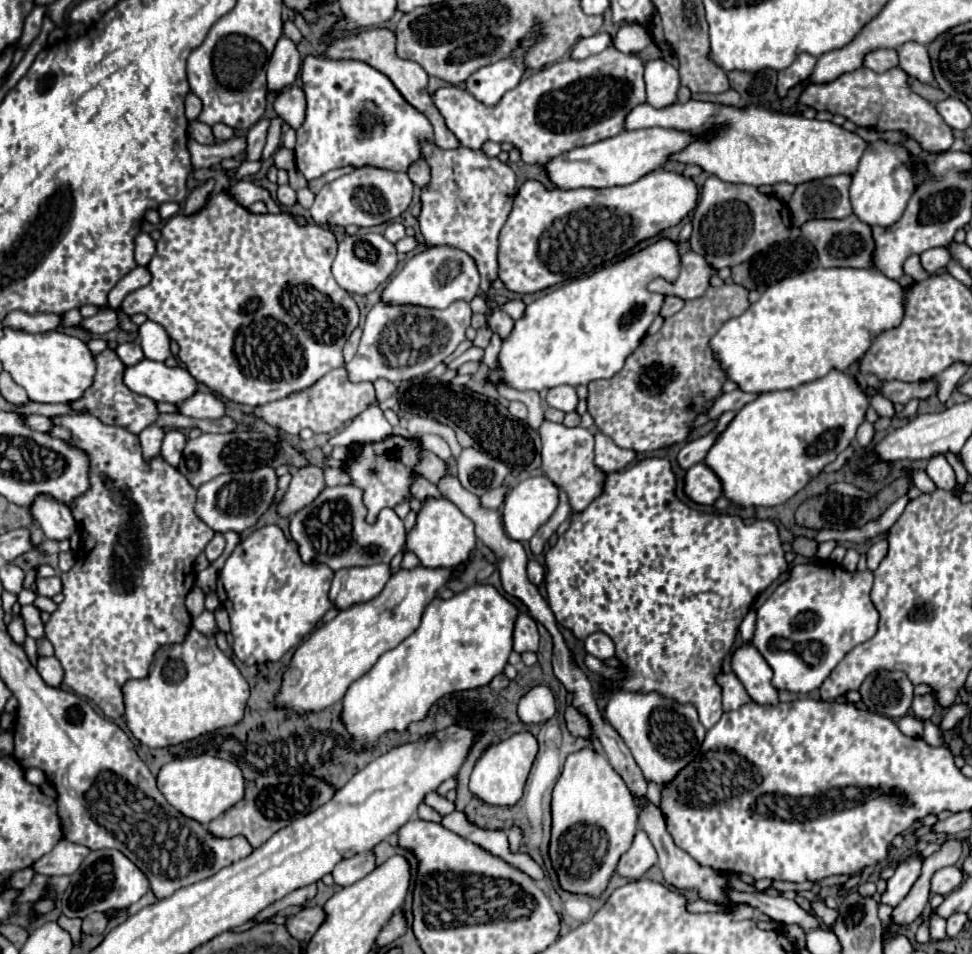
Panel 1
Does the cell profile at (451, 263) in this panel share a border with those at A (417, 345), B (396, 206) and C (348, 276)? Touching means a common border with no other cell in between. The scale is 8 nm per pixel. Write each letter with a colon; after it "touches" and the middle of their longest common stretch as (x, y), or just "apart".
A: touches (422, 306)
B: apart
C: touches (390, 278)

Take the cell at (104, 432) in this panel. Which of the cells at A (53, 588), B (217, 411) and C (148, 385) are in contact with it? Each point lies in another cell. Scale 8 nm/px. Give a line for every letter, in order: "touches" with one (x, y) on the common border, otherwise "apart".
A: touches (61, 582)
B: apart
C: apart

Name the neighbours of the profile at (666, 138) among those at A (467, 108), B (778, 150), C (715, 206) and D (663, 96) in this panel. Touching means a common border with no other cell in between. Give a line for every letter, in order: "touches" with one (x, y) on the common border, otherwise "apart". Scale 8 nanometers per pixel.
A: touches (582, 145)
B: touches (670, 129)
C: apart
D: apart

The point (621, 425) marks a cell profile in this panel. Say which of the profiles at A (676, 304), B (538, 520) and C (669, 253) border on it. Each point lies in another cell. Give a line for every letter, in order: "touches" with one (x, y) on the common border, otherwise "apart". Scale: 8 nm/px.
A: touches (676, 312)
B: apart
C: touches (622, 366)

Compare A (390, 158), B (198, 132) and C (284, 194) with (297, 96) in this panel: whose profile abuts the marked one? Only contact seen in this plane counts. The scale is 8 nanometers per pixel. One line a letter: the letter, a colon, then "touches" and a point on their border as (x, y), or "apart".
A: touches (306, 108)
B: apart
C: apart

